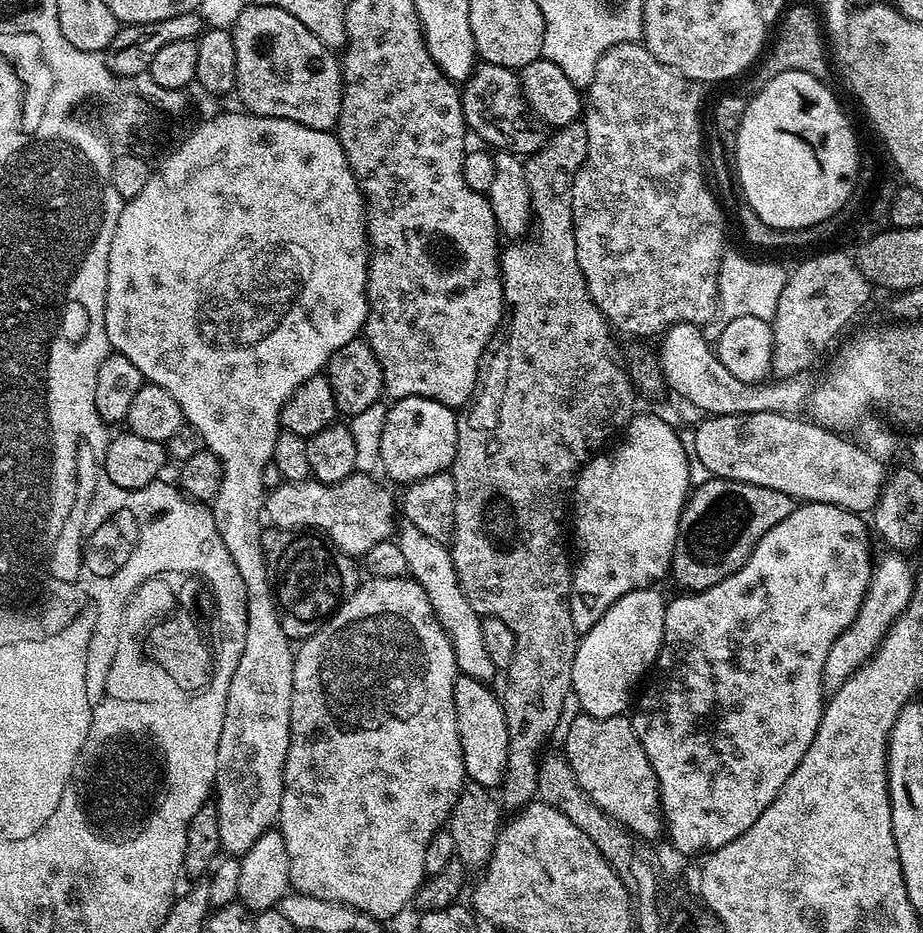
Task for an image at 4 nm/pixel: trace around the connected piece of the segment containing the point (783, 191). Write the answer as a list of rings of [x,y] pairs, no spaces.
[[[782,73],[744,105],[742,126],[734,145],[734,172],[747,207],[769,226],[780,229],[814,226],[830,219],[851,198],[862,156],[856,145],[856,132],[828,88],[827,83],[808,73]]]

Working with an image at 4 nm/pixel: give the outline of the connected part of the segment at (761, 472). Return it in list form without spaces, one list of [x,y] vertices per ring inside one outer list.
[[[777,412],[758,414],[734,414],[733,416],[708,416],[696,428],[694,454],[721,480],[737,480],[754,486],[766,486],[770,490],[782,490],[793,502],[809,504],[833,504],[857,514],[871,513],[884,488],[885,461],[872,455],[859,443],[843,440],[839,431],[823,428],[811,419],[799,415],[787,416]]]

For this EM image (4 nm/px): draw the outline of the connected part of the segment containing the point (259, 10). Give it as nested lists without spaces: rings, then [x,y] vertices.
[[[258,2],[248,4],[244,8],[231,29],[231,33],[235,50],[236,86],[234,90],[236,95],[238,94],[242,102],[241,107],[245,111],[252,112],[256,116],[286,118],[288,121],[298,122],[302,126],[310,126],[311,128],[322,130],[323,132],[335,129],[336,120],[340,116],[340,100],[344,97],[344,82],[342,79],[342,64],[337,58],[337,55],[333,52],[333,49],[328,48],[324,43],[320,42],[314,34],[310,33],[310,30],[306,29],[306,26],[302,25],[302,22],[299,22],[298,18],[287,13],[286,10],[281,10],[277,7],[262,6]]]

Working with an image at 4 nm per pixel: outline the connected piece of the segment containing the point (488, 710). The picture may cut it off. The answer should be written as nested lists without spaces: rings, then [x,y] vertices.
[[[457,675],[454,682],[454,710],[458,718],[458,738],[462,746],[465,777],[471,783],[481,784],[482,787],[489,790],[496,790],[504,783],[504,777],[508,770],[508,731],[506,730],[506,718],[501,697],[497,693],[495,696],[488,688],[490,688],[489,685],[483,680]]]

